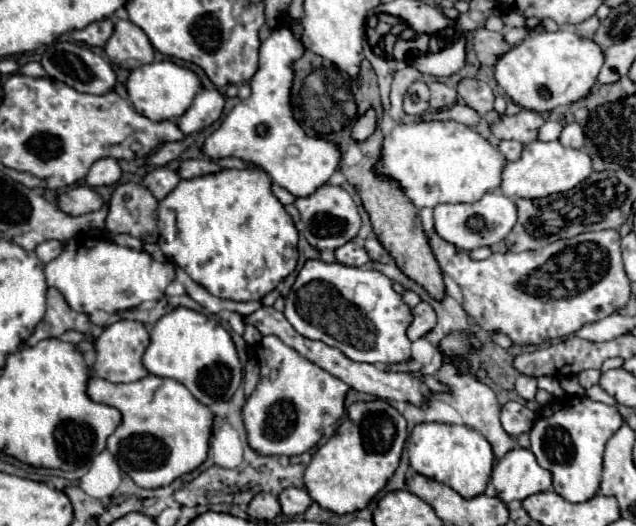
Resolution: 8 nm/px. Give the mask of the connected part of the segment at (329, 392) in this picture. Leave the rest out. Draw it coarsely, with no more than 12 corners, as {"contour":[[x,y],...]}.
{"contour":[[277,336],[243,406],[265,456],[313,448],[351,386]]}

